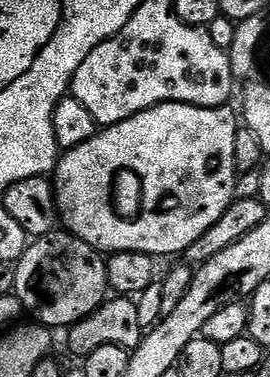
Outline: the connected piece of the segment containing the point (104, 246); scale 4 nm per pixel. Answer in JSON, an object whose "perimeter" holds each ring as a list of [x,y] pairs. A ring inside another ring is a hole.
{"perimeter":[[[156,104],[152,108],[134,114],[122,122],[101,127],[96,135],[90,138],[90,142],[82,142],[82,146],[67,149],[57,159],[54,169],[56,211],[59,223],[72,235],[78,237],[82,242],[86,242],[101,254],[144,252],[153,258],[172,256],[175,252],[176,255],[182,254],[190,245],[198,242],[198,238],[202,238],[202,234],[206,234],[206,230],[210,230],[210,226],[214,226],[214,222],[218,222],[218,218],[222,218],[222,214],[226,214],[226,210],[238,196],[238,192],[236,192],[238,116],[237,113],[235,116],[230,109],[231,107],[228,106],[223,108],[199,108],[193,104]]]}

